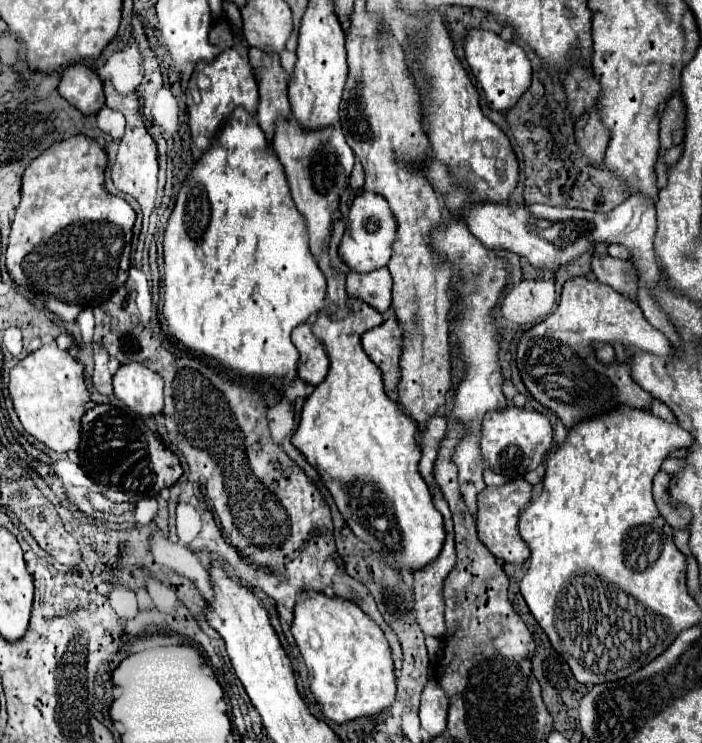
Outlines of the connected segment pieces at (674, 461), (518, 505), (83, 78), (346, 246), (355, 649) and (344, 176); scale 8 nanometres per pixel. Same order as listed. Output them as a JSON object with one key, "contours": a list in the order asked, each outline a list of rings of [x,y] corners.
{"contours":[[[[667,458],[662,466],[661,470],[664,470],[664,472],[668,472],[669,474],[676,474],[680,472],[680,470],[686,465],[686,462],[684,459],[679,458]]],[[[514,480],[508,482],[506,486],[486,488],[478,494],[478,516],[476,516],[478,538],[502,562],[522,564],[530,556],[530,550],[526,542],[520,538],[516,528],[520,512],[530,504],[530,498],[532,498],[532,484],[528,484],[526,480]]],[[[72,66],[62,74],[58,92],[84,116],[98,114],[104,106],[104,92],[98,74],[84,66]]],[[[364,192],[356,196],[348,214],[348,228],[338,246],[338,254],[354,272],[372,272],[376,268],[384,268],[390,260],[390,246],[394,242],[394,216],[386,206],[386,200],[378,198],[378,194]]],[[[302,594],[294,610],[292,636],[308,668],[310,692],[328,720],[346,724],[380,714],[394,702],[396,682],[390,646],[382,630],[352,602],[324,594]]],[[[292,116],[286,122],[282,122],[282,126],[278,126],[272,148],[274,148],[280,164],[284,166],[292,200],[294,200],[298,212],[304,216],[304,222],[308,228],[310,252],[316,260],[320,260],[326,250],[326,240],[330,236],[332,216],[338,210],[340,194],[344,192],[352,166],[354,166],[354,152],[346,144],[340,126],[306,132],[294,124]]]]}

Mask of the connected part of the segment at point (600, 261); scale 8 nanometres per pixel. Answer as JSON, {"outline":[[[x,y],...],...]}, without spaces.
{"outline":[[[594,256],[592,272],[598,282],[612,286],[624,296],[636,296],[636,272],[628,260],[618,260],[612,256]]]}

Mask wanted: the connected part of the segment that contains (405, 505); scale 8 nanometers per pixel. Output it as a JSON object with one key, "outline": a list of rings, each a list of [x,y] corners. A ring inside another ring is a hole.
{"outline":[[[350,298],[350,306],[354,306],[354,314],[342,320],[330,320],[326,314],[320,314],[314,324],[314,334],[324,342],[330,356],[330,370],[322,384],[316,386],[312,396],[304,402],[302,420],[292,436],[292,444],[306,456],[310,466],[314,466],[320,474],[322,484],[330,490],[340,514],[346,524],[354,532],[356,538],[366,542],[382,562],[400,574],[406,570],[416,572],[432,564],[442,550],[444,544],[444,524],[442,514],[434,508],[432,494],[418,472],[420,446],[418,446],[418,424],[408,418],[396,402],[392,402],[382,390],[382,374],[366,358],[366,352],[360,346],[360,334],[382,324],[382,316],[366,306]]]}

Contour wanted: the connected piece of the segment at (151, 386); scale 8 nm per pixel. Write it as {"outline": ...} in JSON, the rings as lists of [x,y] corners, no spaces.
{"outline":[[[132,362],[120,366],[114,374],[114,396],[142,416],[162,414],[162,386],[162,378],[144,364]]]}

